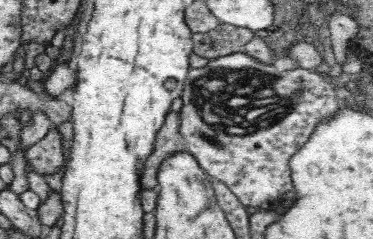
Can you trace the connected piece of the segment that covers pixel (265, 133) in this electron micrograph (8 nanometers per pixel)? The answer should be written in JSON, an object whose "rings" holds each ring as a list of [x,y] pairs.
{"rings":[[[240,51],[226,56],[209,59],[206,66],[191,68],[188,71],[182,92],[182,107],[179,112],[180,126],[179,133],[186,142],[186,151],[199,162],[199,166],[207,175],[226,185],[240,200],[244,207],[254,207],[264,210],[275,210],[279,206],[278,196],[293,190],[292,171],[290,171],[290,158],[310,140],[310,135],[314,132],[315,126],[320,121],[327,121],[339,109],[336,102],[334,86],[328,83],[320,74],[314,70],[298,67],[297,69],[284,70],[280,72],[272,63],[262,63],[252,56]]]}

